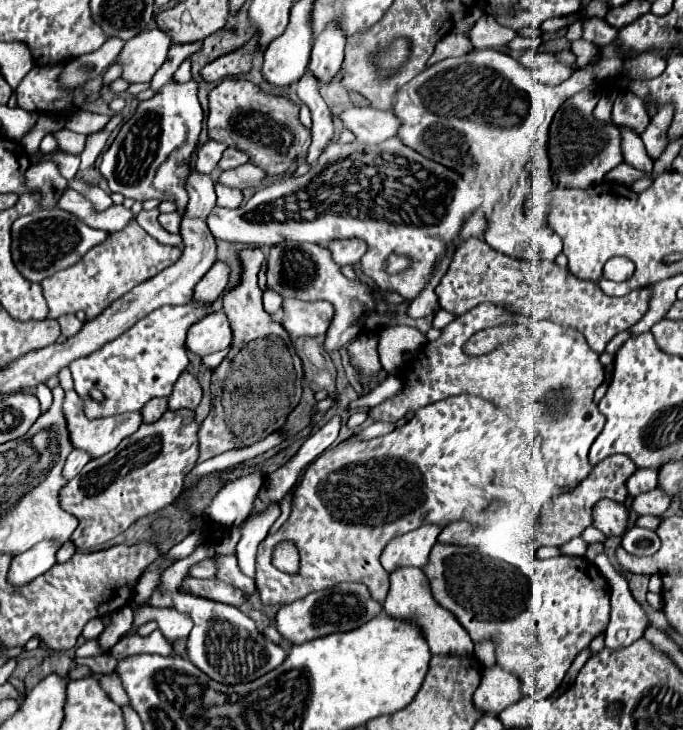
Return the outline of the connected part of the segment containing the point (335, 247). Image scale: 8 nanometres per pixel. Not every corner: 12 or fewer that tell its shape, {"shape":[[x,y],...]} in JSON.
{"shape":[[359,239],[331,241],[329,251],[337,265],[355,265],[367,245]]}

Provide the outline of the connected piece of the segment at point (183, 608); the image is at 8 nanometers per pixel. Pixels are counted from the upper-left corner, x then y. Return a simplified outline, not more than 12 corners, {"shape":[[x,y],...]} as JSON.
{"shape":[[157,591],[193,621],[187,659],[237,685],[277,669],[285,649],[233,605]]}

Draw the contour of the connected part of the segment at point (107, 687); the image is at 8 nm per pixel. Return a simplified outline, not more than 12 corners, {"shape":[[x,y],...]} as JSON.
{"shape":[[115,671],[99,677],[99,685],[117,705],[129,705]]}

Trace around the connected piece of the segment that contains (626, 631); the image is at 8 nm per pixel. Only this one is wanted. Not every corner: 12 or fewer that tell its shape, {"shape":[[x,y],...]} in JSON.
{"shape":[[601,553],[594,561],[611,585],[605,647],[623,649],[641,639],[647,613],[627,581]]}

